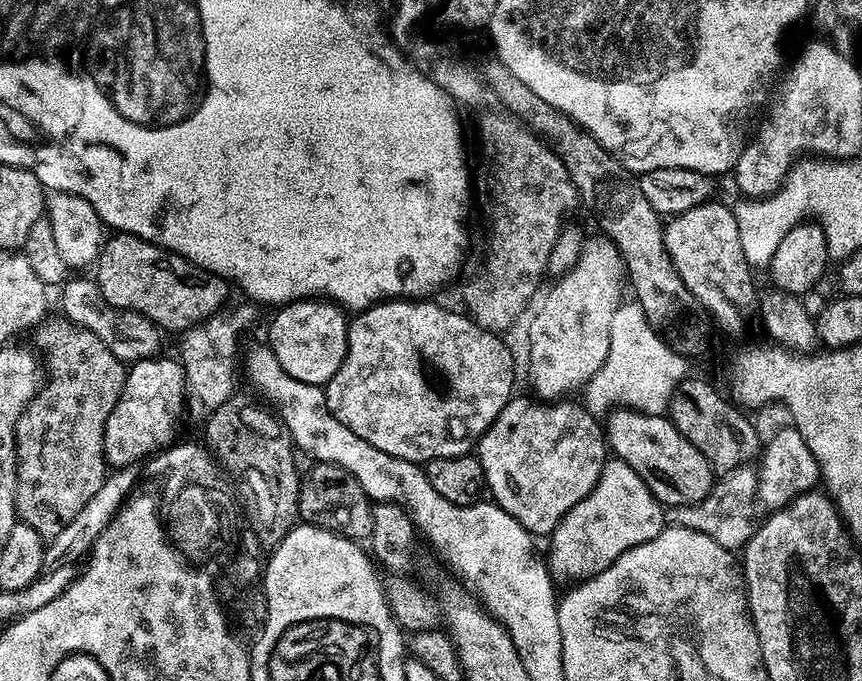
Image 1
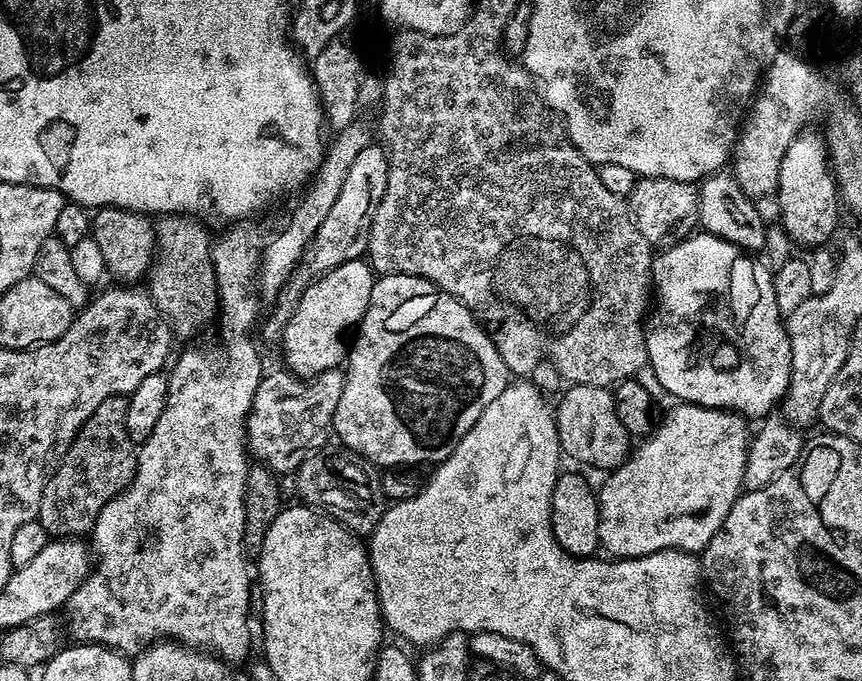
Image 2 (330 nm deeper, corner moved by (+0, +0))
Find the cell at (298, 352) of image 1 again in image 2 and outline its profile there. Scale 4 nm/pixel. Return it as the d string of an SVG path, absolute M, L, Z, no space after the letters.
M363 259L342 262L340 266L318 277L302 294L294 314L286 322L282 345L284 360L295 375L317 376L331 368L340 368L346 360L344 339L359 325L370 302L374 272Z

